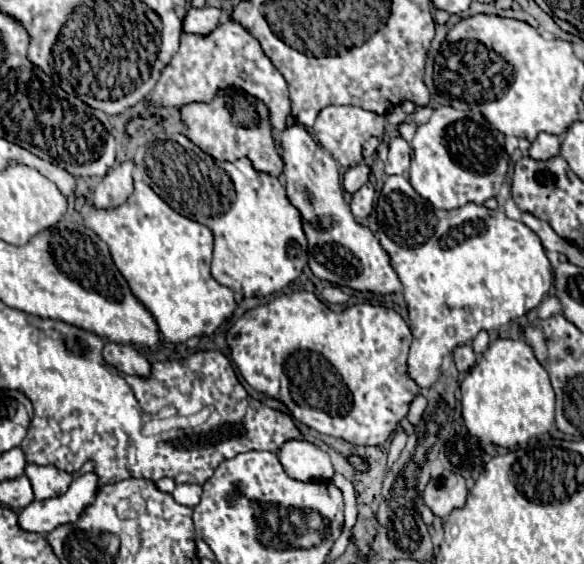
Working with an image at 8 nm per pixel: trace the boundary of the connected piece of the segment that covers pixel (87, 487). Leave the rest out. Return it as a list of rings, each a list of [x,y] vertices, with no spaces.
[[[83,474],[75,476],[69,490],[57,498],[31,502],[19,514],[19,528],[27,532],[49,534],[61,524],[75,522],[85,506],[89,506],[97,492],[97,476]]]

